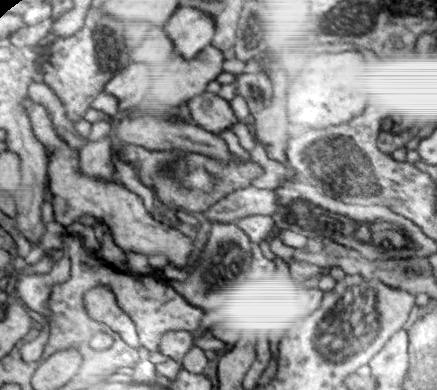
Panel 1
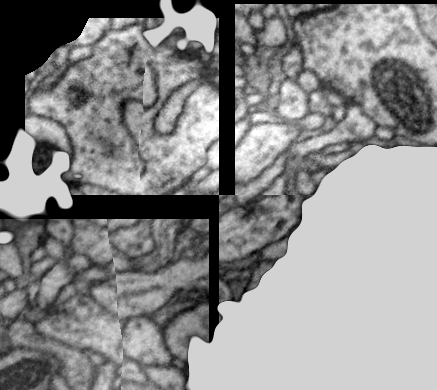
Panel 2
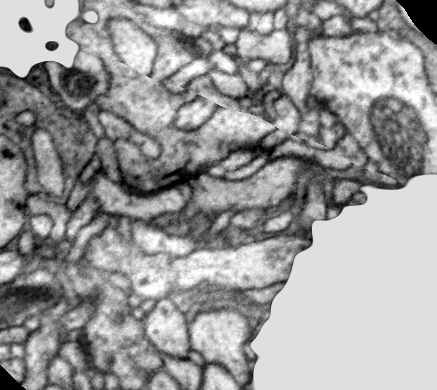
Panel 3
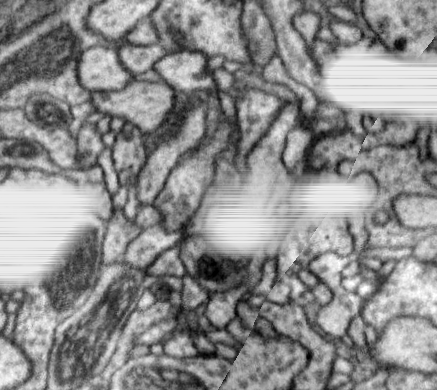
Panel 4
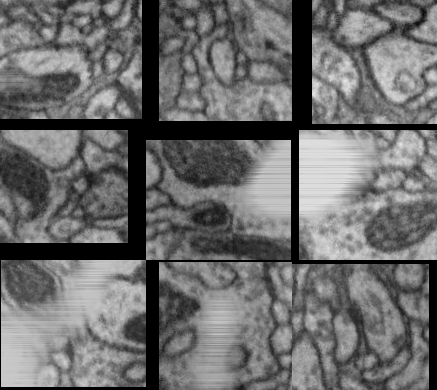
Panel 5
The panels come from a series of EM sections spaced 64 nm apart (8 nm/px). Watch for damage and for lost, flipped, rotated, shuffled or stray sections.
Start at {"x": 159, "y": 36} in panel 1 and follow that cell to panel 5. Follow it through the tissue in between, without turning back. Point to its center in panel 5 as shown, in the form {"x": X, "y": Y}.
{"x": 403, "y": 14}

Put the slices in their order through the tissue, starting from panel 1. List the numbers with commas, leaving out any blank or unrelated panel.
1, 4, 3, 2, 5

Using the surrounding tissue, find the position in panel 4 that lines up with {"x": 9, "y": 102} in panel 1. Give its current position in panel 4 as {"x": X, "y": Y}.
{"x": 277, "y": 5}

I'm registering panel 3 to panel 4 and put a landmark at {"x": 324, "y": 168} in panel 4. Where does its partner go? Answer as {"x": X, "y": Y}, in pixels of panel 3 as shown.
{"x": 163, "y": 166}

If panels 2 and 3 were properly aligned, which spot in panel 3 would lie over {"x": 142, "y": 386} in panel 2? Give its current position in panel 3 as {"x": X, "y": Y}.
{"x": 151, "y": 367}

